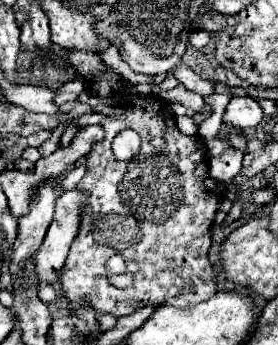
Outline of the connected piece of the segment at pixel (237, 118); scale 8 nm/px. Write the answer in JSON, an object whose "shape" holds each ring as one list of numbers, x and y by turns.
{"shape":[[234,96,230,99,228,107,226,107,224,123,244,129,244,127,260,123,262,111,262,107,260,107,256,99]]}

